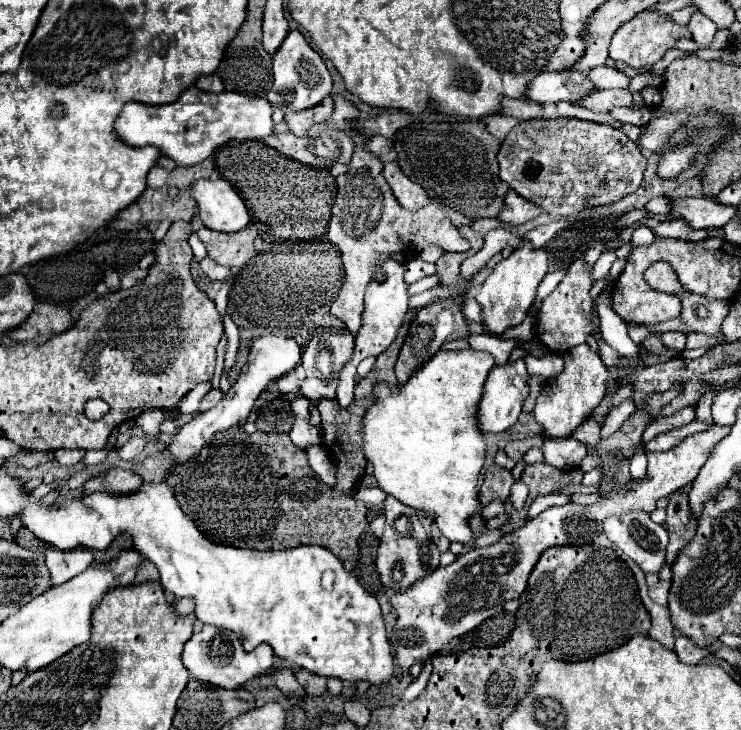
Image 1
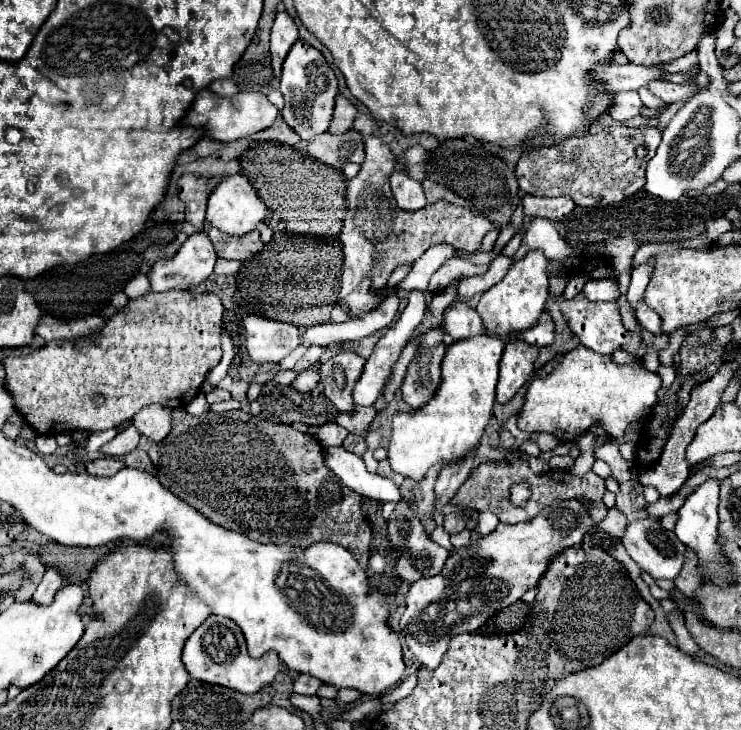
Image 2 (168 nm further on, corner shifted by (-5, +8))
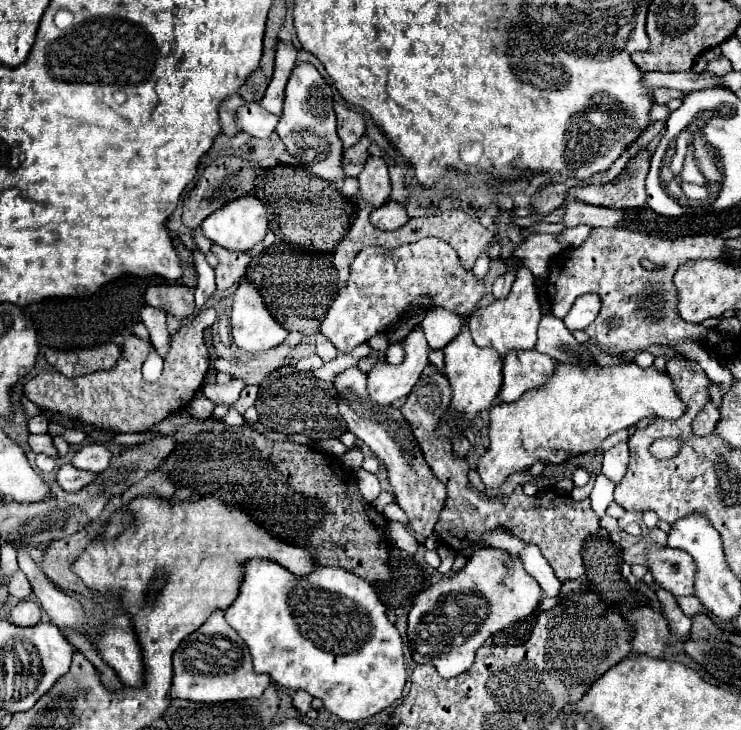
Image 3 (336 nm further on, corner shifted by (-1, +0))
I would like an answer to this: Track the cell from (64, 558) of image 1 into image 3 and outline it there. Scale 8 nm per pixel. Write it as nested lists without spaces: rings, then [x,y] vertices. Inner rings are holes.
[[[22,600],[10,612],[10,622],[18,624],[18,626],[34,626],[40,622],[40,618],[42,618],[40,606],[30,600]]]

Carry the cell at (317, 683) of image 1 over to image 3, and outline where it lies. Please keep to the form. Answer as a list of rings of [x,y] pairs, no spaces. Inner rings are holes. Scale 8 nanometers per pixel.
[[[296,690],[292,704],[298,708],[298,712],[300,712],[300,714],[306,714],[306,712],[308,712],[310,702],[312,702],[312,696],[310,696],[308,692],[304,692],[304,690]]]

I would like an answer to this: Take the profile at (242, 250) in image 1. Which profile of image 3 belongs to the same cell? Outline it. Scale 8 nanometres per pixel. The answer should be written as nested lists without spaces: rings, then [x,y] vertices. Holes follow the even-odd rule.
[[[212,244],[210,252],[218,258],[216,266],[216,286],[220,290],[230,288],[232,284],[240,282],[240,278],[246,274],[254,254],[252,252],[236,252],[236,250],[226,250],[220,248],[218,244]]]

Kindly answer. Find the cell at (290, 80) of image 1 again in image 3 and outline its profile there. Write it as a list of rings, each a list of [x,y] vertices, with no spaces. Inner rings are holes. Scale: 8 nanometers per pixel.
[[[302,62],[292,70],[292,76],[286,84],[286,98],[284,98],[284,112],[276,126],[276,134],[286,144],[286,150],[314,176],[328,180],[328,182],[342,182],[346,176],[340,170],[340,156],[342,156],[342,142],[336,134],[336,116],[332,110],[332,88],[320,76],[320,72]]]

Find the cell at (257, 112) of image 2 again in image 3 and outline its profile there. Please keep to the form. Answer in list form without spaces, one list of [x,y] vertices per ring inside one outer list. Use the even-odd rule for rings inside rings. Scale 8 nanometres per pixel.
[[[258,102],[242,104],[236,112],[236,126],[254,138],[268,138],[278,124],[278,116],[264,110]]]

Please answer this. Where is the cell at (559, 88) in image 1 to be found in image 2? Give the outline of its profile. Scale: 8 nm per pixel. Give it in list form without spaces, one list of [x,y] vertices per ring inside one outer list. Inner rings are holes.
[[[608,64],[604,72],[600,72],[600,80],[608,84],[608,92],[622,92],[622,90],[638,90],[648,82],[662,80],[666,70],[660,66],[636,66],[636,64]]]

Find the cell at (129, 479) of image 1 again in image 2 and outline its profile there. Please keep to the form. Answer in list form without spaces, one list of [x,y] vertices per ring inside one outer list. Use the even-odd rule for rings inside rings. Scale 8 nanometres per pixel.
[[[98,458],[92,462],[78,462],[78,464],[84,464],[86,472],[94,476],[114,476],[118,470],[124,468],[124,462],[120,462],[118,458]]]

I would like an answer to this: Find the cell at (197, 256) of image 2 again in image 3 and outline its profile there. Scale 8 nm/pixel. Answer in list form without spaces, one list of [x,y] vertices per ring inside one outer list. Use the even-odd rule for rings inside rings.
[[[192,250],[192,260],[194,260],[194,270],[196,270],[196,278],[198,278],[198,284],[196,284],[196,290],[194,290],[194,298],[196,298],[196,306],[202,308],[204,302],[212,296],[212,292],[216,290],[216,284],[214,284],[214,270],[208,266],[206,258],[204,258],[204,252],[202,250]]]

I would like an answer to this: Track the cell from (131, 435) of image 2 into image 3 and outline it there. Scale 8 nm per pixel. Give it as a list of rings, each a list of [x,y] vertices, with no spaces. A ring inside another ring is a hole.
[[[86,444],[74,458],[72,464],[76,468],[88,472],[104,472],[112,460],[112,450],[102,444]]]

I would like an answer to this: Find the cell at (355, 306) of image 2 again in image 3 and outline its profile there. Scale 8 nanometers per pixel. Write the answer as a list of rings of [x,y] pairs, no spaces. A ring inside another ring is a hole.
[[[424,238],[424,240],[418,240],[416,244],[404,244],[394,250],[368,246],[354,258],[348,284],[346,284],[346,288],[340,290],[338,298],[330,304],[326,318],[320,326],[320,332],[330,338],[330,342],[338,348],[338,352],[348,352],[348,350],[356,348],[358,344],[364,344],[368,338],[376,336],[378,332],[386,332],[386,330],[394,328],[402,320],[402,316],[406,316],[410,312],[408,304],[416,296],[426,296],[426,294],[434,298],[436,306],[454,310],[468,318],[474,312],[474,306],[478,304],[478,300],[484,296],[484,286],[478,278],[474,278],[472,272],[468,272],[460,266],[456,250],[440,238]]]

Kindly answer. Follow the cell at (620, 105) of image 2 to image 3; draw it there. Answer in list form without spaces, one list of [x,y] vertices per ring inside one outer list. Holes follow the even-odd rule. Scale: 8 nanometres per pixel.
[[[652,104],[650,112],[648,112],[648,124],[654,124],[654,122],[658,122],[658,120],[666,120],[668,116],[670,116],[670,112],[668,112],[666,106],[662,106],[662,104]]]

